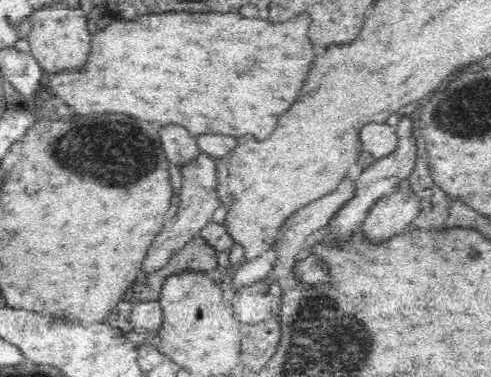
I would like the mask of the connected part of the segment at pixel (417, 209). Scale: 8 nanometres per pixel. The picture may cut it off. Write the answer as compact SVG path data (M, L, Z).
M408 177L400 179L394 191L376 199L370 207L361 229L370 240L391 239L392 235L404 231L422 213L422 202Z

